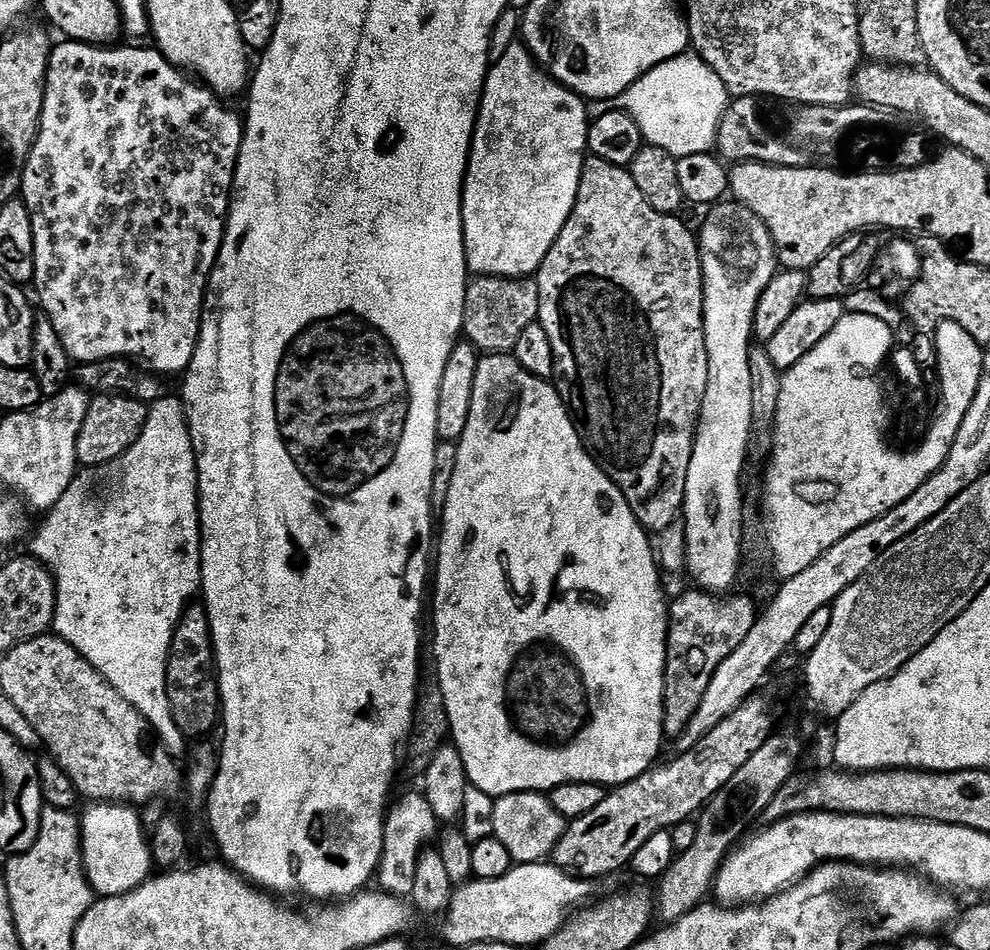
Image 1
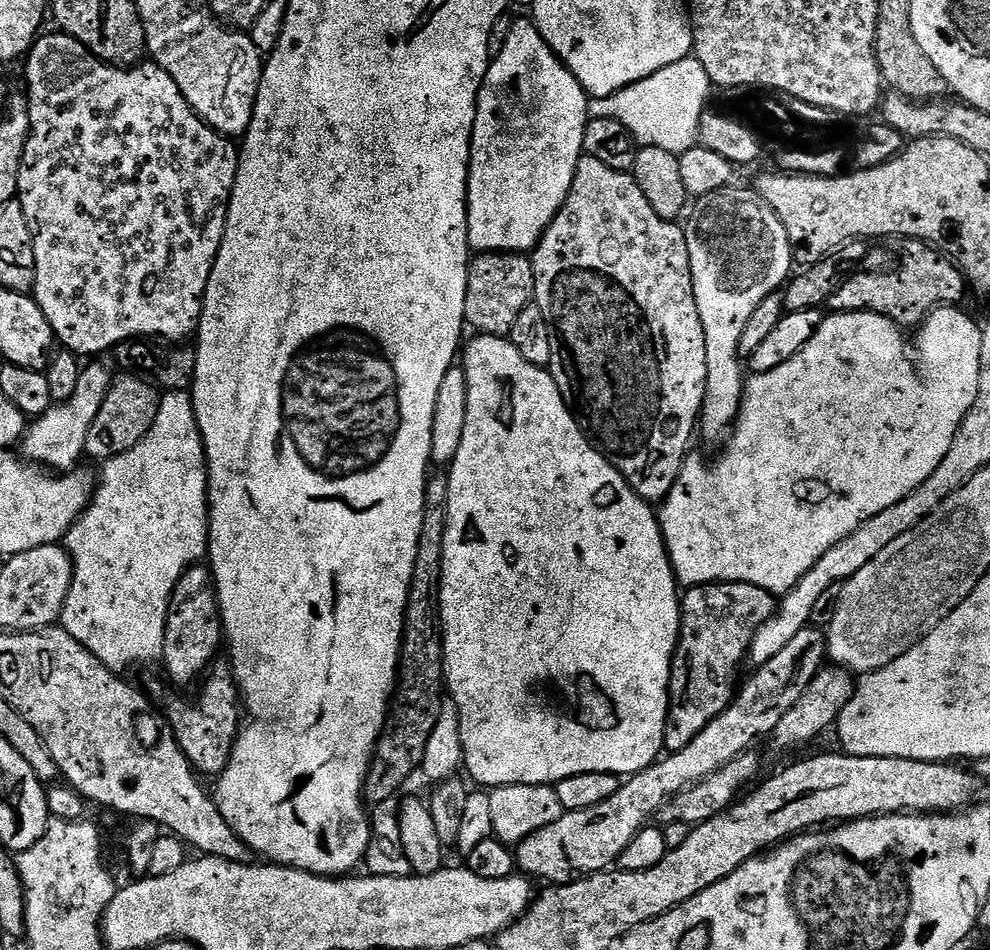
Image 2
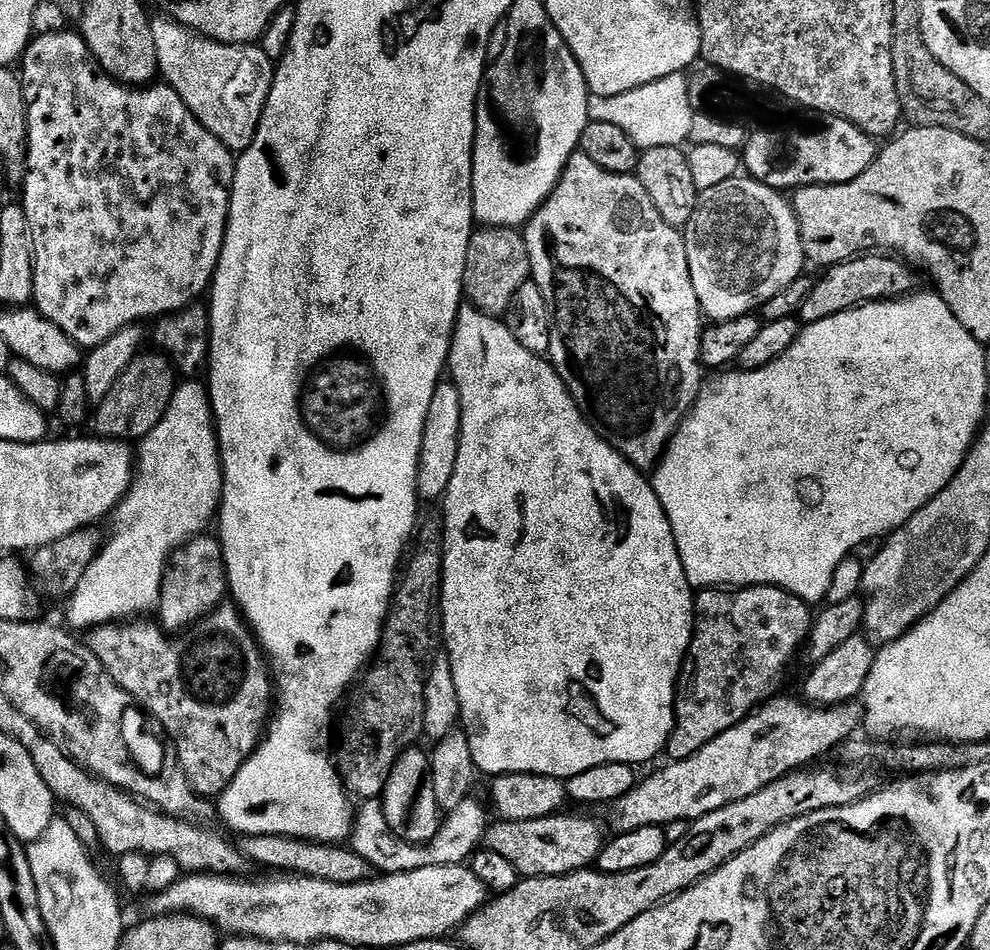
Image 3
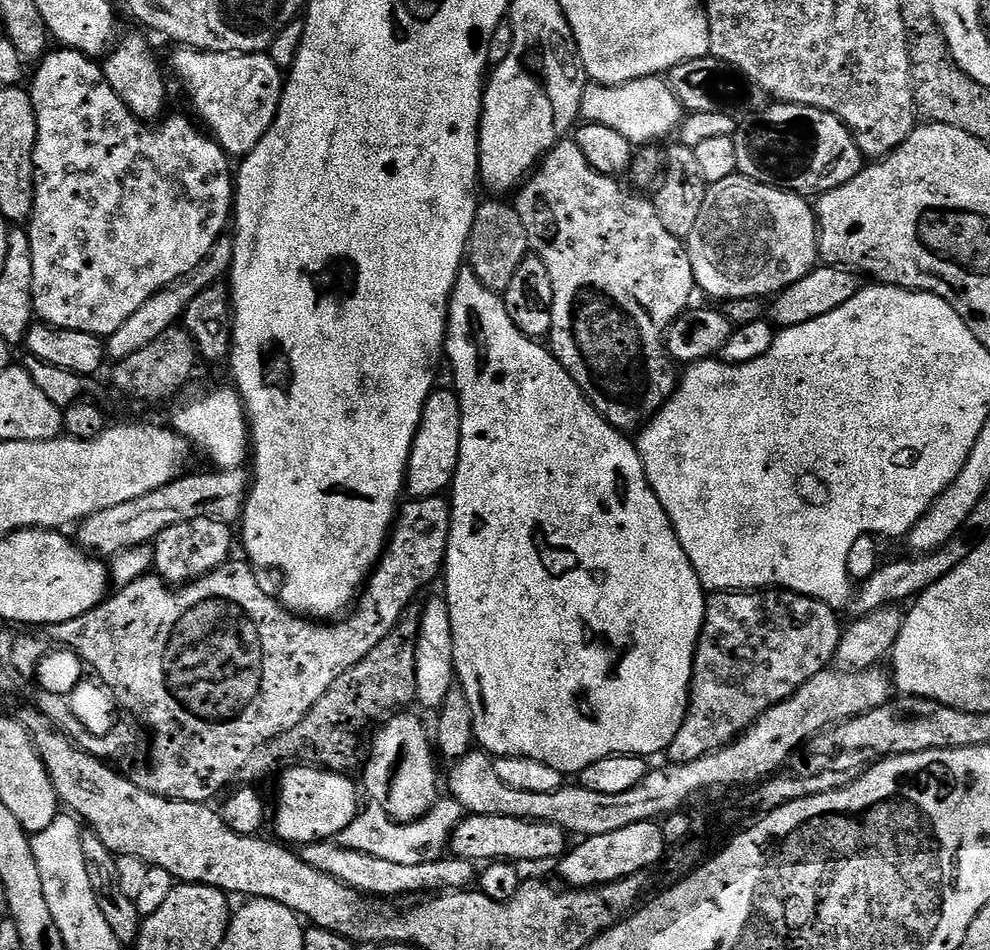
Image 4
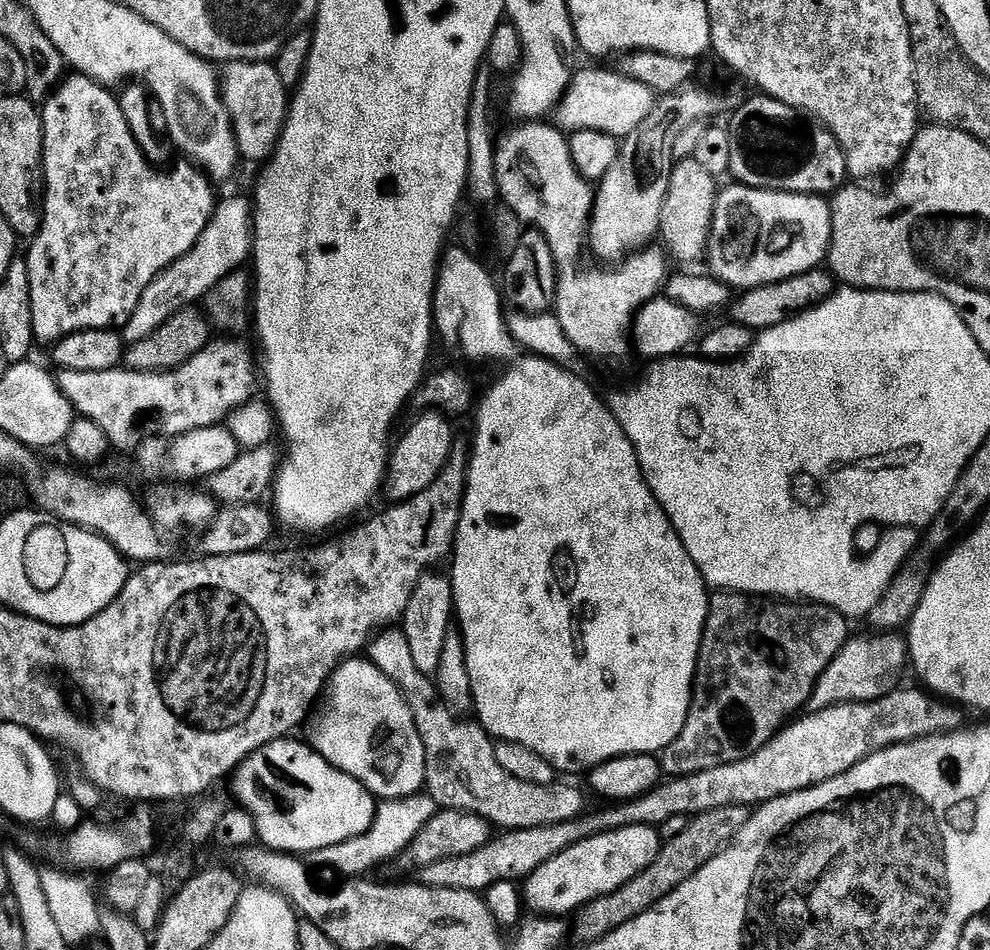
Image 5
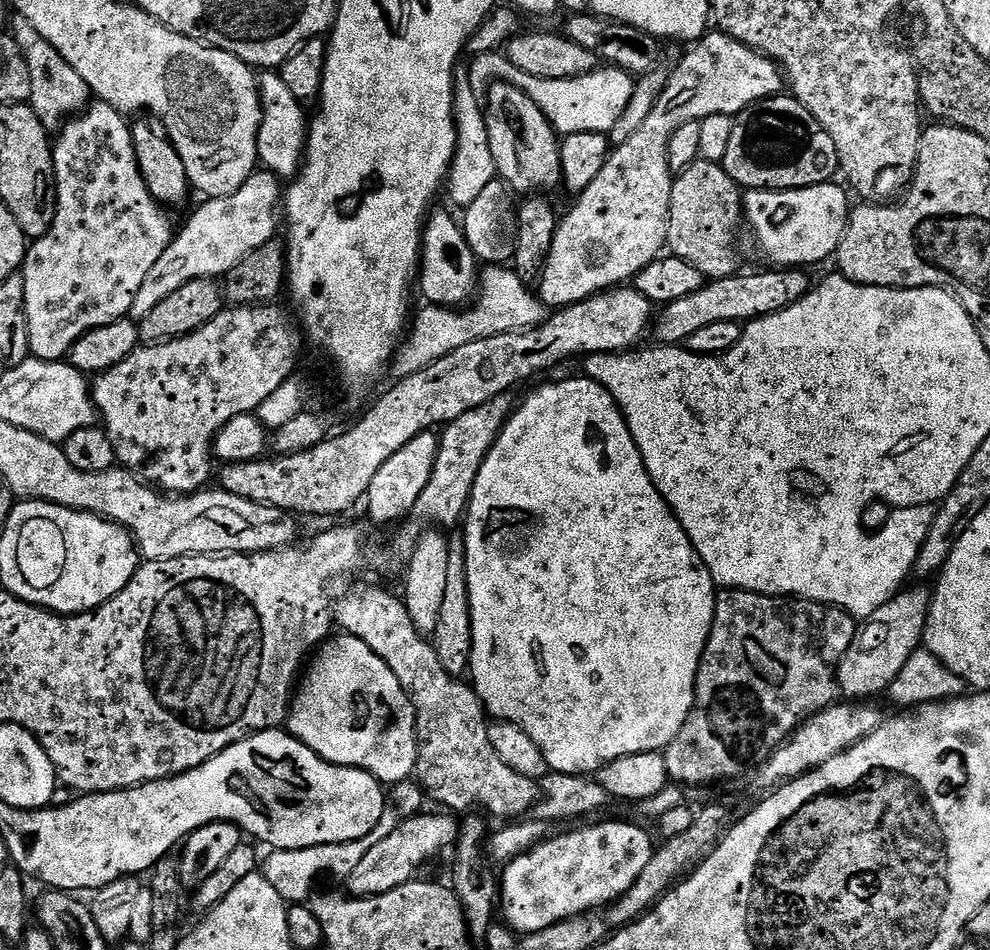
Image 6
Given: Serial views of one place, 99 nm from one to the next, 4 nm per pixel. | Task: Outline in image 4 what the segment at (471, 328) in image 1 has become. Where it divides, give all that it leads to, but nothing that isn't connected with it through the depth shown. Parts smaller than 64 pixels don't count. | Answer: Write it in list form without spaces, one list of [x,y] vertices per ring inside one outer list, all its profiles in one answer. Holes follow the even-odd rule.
[[[488,198],[477,207],[474,214],[474,226],[470,230],[468,251],[466,253],[467,267],[476,275],[476,280],[482,282],[491,292],[502,294],[506,286],[510,286],[510,278],[522,266],[522,262],[530,254],[526,226],[522,226],[522,218],[516,213],[511,203],[503,204],[503,199]]]

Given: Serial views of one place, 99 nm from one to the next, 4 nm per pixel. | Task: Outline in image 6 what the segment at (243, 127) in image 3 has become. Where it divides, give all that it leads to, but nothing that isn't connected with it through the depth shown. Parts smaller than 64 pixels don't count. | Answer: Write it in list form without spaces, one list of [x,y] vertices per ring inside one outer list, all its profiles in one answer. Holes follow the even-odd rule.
[[[264,70],[258,76],[261,114],[258,130],[258,160],[267,171],[274,173],[281,181],[288,182],[300,171],[304,150],[308,143],[309,121],[304,120],[305,105],[290,94],[286,82],[282,82],[279,71]]]

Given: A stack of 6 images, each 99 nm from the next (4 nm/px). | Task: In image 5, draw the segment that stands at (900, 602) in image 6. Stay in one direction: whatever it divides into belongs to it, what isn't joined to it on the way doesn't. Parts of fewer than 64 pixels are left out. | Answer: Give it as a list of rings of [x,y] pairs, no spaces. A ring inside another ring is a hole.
[[[899,631],[894,632],[876,632],[875,634],[871,634],[872,636],[856,636],[853,635],[848,639],[847,642],[842,646],[842,650],[839,654],[834,658],[834,662],[830,662],[830,666],[826,666],[826,670],[820,675],[820,680],[816,683],[816,688],[812,691],[812,696],[807,702],[806,708],[808,712],[817,712],[818,710],[822,710],[823,708],[829,708],[830,706],[834,706],[835,704],[857,704],[859,700],[877,700],[878,698],[882,698],[886,694],[890,694],[895,690],[895,688],[901,687],[902,680],[900,680],[900,675],[903,674],[904,668],[909,667],[910,661],[908,659],[908,641],[905,639],[903,635]]]

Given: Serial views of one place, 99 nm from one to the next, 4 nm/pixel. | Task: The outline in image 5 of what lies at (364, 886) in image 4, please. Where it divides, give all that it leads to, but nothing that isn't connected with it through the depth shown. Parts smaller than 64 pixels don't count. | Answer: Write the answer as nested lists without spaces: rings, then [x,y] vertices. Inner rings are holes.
[[[661,782],[646,794],[633,800],[612,802],[607,806],[600,806],[597,812],[585,811],[583,816],[570,822],[558,822],[552,826],[534,826],[533,828],[513,828],[493,835],[491,840],[482,846],[482,850],[474,850],[474,854],[462,854],[458,858],[442,858],[442,862],[430,862],[425,868],[419,869],[419,883],[431,888],[445,888],[446,890],[466,890],[482,894],[494,882],[510,881],[523,882],[528,875],[542,862],[550,862],[550,858],[558,858],[562,850],[570,850],[578,842],[586,838],[594,838],[603,832],[622,830],[626,826],[650,826],[659,829],[666,815],[664,799],[668,796],[667,783]]]

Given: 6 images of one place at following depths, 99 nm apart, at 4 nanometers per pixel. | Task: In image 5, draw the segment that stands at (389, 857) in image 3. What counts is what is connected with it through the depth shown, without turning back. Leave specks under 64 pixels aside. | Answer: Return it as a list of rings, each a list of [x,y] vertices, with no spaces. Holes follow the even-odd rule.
[[[427,794],[407,796],[401,800],[385,800],[377,807],[374,822],[370,830],[366,830],[366,834],[358,834],[358,838],[350,838],[341,844],[311,853],[311,863],[329,864],[330,867],[337,868],[344,878],[363,877],[371,873],[368,871],[375,864],[407,852],[416,835],[422,830],[422,826],[426,826],[426,822],[430,822],[430,818],[434,818],[437,811],[438,805],[434,802],[434,798]]]

